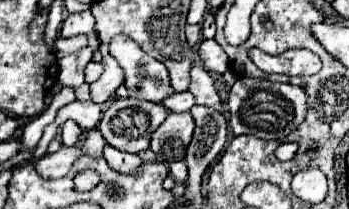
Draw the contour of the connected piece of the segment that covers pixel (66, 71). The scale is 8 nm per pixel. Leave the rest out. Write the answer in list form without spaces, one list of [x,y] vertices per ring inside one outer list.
[[[95,33],[89,35],[89,45],[85,49],[81,49],[79,53],[73,53],[73,55],[67,55],[63,59],[57,61],[59,65],[59,71],[57,71],[57,79],[61,81],[63,87],[71,87],[71,89],[77,89],[79,85],[85,83],[85,65],[91,61],[93,57],[93,49],[99,47],[99,39]]]

